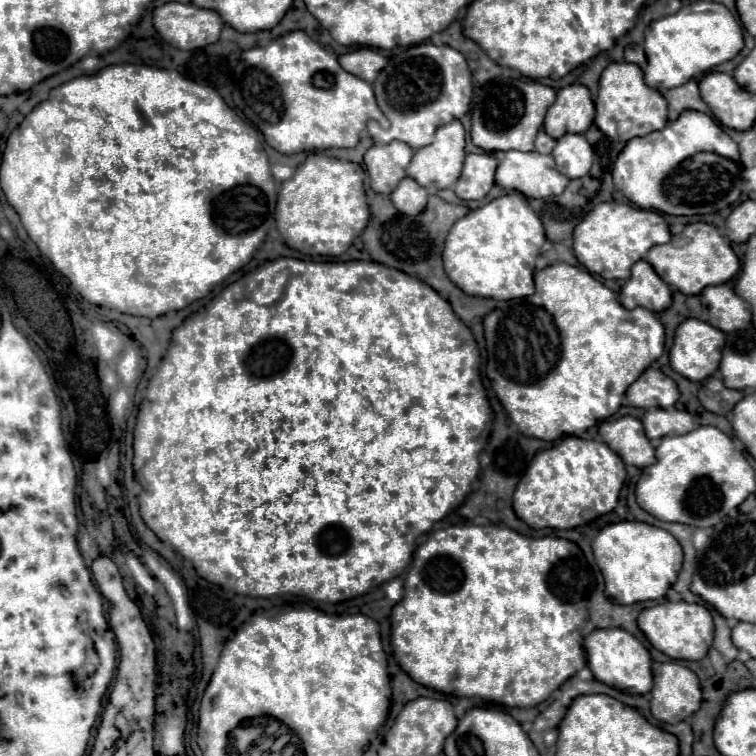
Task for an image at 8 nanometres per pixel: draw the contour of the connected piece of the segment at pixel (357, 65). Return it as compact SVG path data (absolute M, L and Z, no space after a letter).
M356 48L352 52L338 56L338 62L346 72L350 72L366 82L374 82L378 72L386 66L388 60L372 48Z

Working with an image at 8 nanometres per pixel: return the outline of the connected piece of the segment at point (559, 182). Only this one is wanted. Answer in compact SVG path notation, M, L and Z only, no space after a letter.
M508 150L496 168L496 184L506 190L518 190L528 198L546 198L562 194L570 178L558 174L554 158L538 152Z

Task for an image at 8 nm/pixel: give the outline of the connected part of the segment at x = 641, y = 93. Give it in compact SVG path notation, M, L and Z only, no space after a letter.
M612 62L600 76L600 90L596 96L594 124L612 140L628 142L636 136L646 136L662 130L668 122L668 104L658 90L650 90L642 78L642 70L630 62Z

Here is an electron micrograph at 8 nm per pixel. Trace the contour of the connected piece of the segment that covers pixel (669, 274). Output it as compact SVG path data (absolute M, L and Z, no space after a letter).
M694 222L686 226L686 234L678 234L672 242L654 246L646 254L646 262L650 262L656 274L668 284L680 290L682 294L700 294L706 286L724 284L734 278L740 270L738 256L732 252L730 242L724 240L712 224Z

